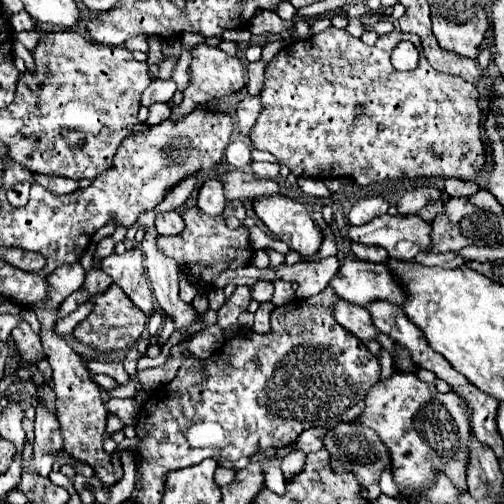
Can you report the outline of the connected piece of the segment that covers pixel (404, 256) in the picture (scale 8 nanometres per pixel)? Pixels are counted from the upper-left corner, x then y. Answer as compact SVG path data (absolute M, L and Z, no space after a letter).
M383 214L371 220L371 224L351 226L349 236L353 242L383 246L397 260L411 260L431 248L431 224L419 216Z

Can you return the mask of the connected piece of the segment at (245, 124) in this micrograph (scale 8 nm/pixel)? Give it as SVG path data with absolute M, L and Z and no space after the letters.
M245 96L239 102L239 108L237 108L237 130L239 130L241 136L249 136L249 132L255 126L259 114L261 114L261 102L259 102L259 98Z

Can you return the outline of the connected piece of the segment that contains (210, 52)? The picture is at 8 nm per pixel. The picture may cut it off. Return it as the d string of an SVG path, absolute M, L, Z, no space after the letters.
M207 44L197 46L193 50L191 72L193 72L193 78L191 78L191 84L183 92L183 96L185 96L183 102L179 106L175 106L173 112L171 112L169 120L173 120L173 122L177 122L183 116L187 116L189 112L193 112L197 104L209 104L213 98L229 96L229 94L235 94L235 92L245 88L245 66L243 66L243 60L237 58L237 56L233 58L233 56L225 54L221 48L211 48Z

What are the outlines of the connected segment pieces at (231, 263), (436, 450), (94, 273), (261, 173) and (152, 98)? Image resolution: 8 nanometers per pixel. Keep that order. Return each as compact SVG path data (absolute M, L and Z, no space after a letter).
M227 202L225 212L221 216L207 216L205 212L199 212L197 206L183 212L185 230L179 236L159 236L159 250L167 256L175 258L177 262L185 262L185 270L199 282L199 284L211 284L219 272L227 268L241 268L247 266L253 258L253 248L249 244L247 228L241 226L237 230L229 230L225 224L225 218L235 216L239 220L245 220L245 208L243 202Z
M395 372L387 380L377 382L369 388L365 398L365 410L359 416L359 420L373 428L385 446L391 452L393 460L393 480L399 488L407 488L409 494L417 494L413 488L419 486L431 486L435 480L435 472L445 472L461 490L467 490L465 486L465 472L467 472L467 444L471 438L471 424L467 424L467 406L459 396L453 392L439 394L433 384L421 382L415 374L401 374Z
M91 242L91 244L87 246L85 256L83 256L83 262L81 262L83 268L87 270L85 284L83 284L81 290L73 292L73 294L61 304L61 308L59 308L59 316L67 316L67 314L71 314L73 310L77 310L79 304L87 302L87 300L89 300L91 296L95 296L95 294L101 294L109 284L113 284L113 280L111 280L103 270L95 270L95 268L93 268L93 252L95 252L95 244Z
M251 162L251 170L259 178L273 180L279 174L279 164L271 164L271 162Z
M153 80L141 96L141 106L151 106L157 102L169 102L173 98L175 90L177 90L177 86L173 80Z

